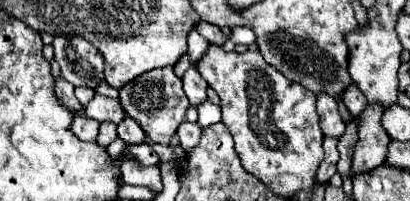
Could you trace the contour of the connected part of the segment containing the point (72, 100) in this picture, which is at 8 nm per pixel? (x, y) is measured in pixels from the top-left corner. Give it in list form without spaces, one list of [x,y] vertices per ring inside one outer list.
[[[63,78],[61,80],[57,80],[57,84],[55,84],[55,92],[57,92],[57,98],[59,98],[59,102],[65,106],[65,108],[69,108],[69,110],[73,110],[75,114],[83,114],[83,106],[77,102],[77,98],[75,98],[75,94],[73,94],[73,86],[71,84],[67,84]]]

